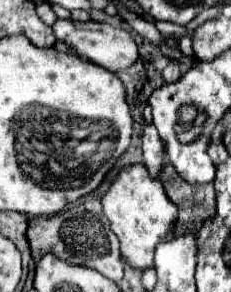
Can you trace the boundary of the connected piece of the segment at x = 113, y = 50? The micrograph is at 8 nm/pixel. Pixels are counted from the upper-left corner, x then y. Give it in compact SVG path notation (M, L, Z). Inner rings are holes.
M57 20L53 26L53 32L57 36L57 40L67 42L71 48L75 48L79 52L79 56L91 60L93 64L99 64L103 68L107 68L109 72L119 72L129 68L133 62L137 62L139 58L139 48L135 44L135 40L131 38L131 34L123 28L115 28L111 24L103 24L103 22L75 22L75 20Z

